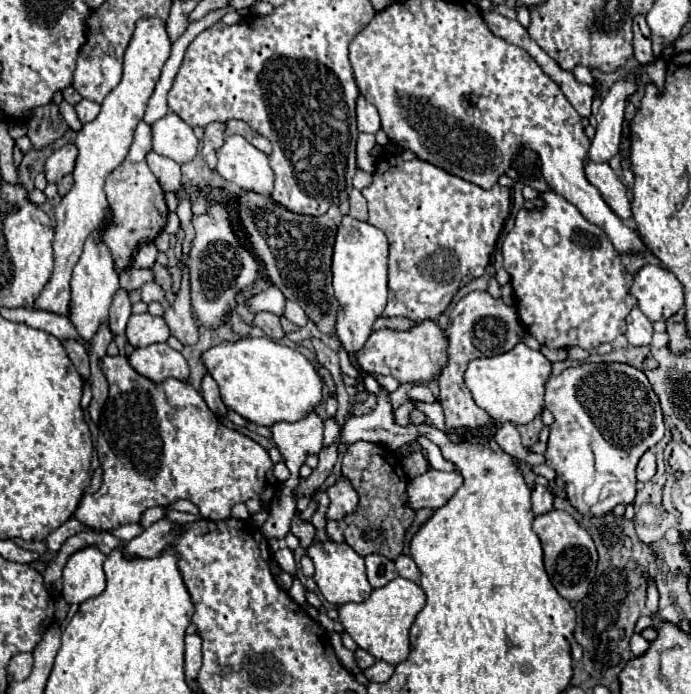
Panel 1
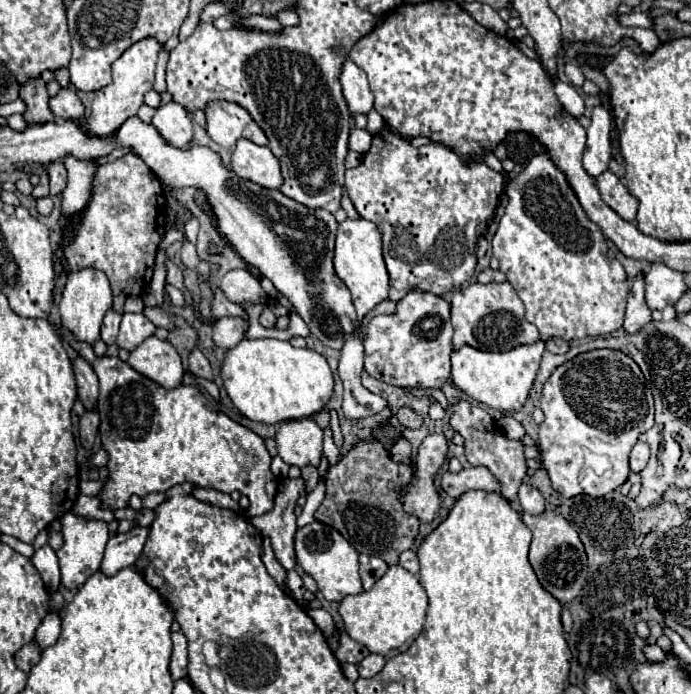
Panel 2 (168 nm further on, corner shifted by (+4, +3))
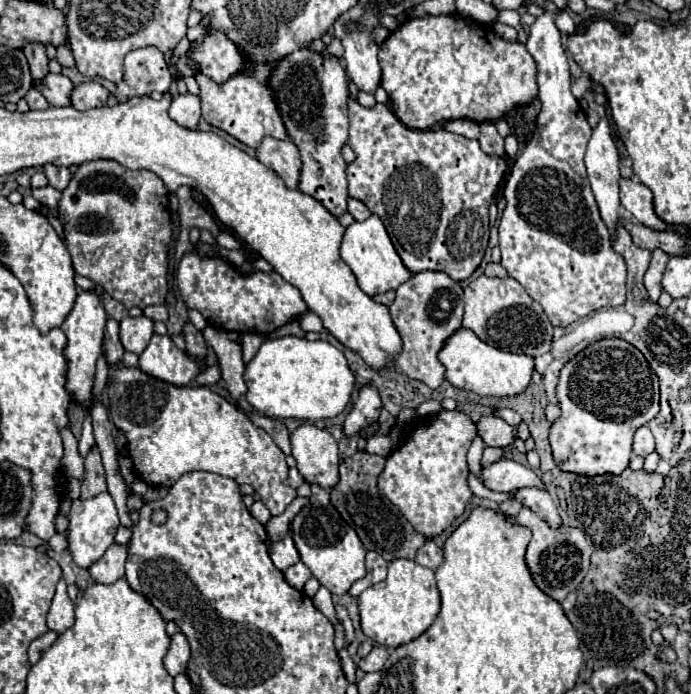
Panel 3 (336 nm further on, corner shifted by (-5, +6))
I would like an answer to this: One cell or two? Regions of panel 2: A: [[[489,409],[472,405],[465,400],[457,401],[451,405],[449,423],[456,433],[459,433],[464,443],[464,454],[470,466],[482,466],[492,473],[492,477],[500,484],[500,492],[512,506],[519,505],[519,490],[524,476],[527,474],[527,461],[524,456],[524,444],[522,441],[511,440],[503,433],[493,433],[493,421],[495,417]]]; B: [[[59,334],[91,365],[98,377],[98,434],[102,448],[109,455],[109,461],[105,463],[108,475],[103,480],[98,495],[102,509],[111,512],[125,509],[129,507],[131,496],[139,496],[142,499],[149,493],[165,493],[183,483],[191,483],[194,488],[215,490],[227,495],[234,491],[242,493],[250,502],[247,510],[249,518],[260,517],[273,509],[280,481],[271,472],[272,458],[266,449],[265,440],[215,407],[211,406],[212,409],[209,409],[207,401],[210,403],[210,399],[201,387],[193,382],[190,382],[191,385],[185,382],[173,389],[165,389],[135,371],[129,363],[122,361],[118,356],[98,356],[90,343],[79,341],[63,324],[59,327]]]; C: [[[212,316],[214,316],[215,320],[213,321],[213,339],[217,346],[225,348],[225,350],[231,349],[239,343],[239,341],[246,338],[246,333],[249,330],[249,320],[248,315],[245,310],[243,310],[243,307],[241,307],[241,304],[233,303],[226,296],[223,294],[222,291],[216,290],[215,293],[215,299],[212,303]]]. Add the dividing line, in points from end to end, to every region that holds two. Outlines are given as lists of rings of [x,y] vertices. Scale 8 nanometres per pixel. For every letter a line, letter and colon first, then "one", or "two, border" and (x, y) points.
A: one
B: one
C: two, border (247, 318), (228, 315), (215, 319)

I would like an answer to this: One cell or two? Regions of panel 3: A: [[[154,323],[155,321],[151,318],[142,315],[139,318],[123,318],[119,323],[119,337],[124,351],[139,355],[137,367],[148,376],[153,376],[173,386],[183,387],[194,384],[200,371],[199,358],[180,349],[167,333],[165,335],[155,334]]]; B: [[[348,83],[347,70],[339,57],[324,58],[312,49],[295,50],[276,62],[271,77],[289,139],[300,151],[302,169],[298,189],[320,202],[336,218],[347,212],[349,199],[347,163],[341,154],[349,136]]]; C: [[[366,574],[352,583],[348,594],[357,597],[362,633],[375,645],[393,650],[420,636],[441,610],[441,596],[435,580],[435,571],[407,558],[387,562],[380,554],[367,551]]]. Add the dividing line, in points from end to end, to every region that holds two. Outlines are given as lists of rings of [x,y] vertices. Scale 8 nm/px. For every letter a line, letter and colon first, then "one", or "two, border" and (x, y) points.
A: two, border (154, 332), (143, 350), (138, 354)
B: one
C: two, border (389, 563), (386, 568), (385, 577), (381, 581), (369, 585), (358, 597)

